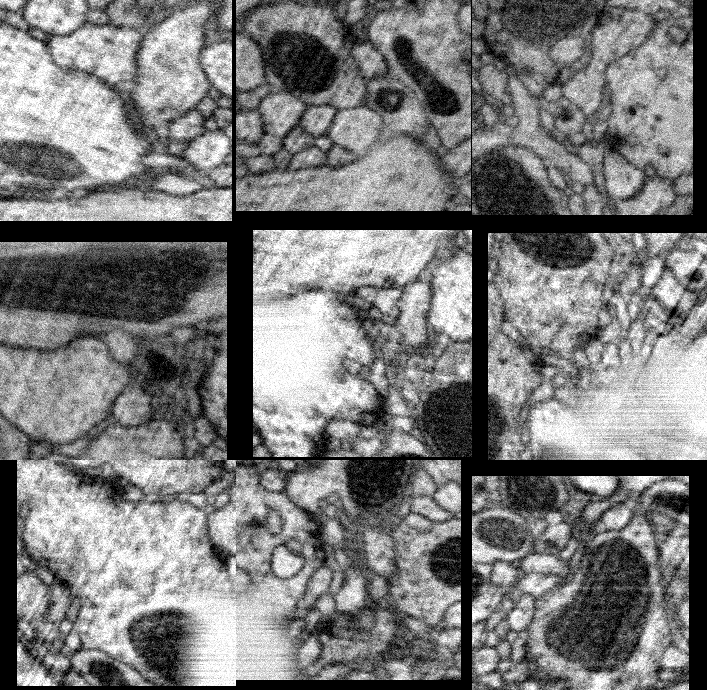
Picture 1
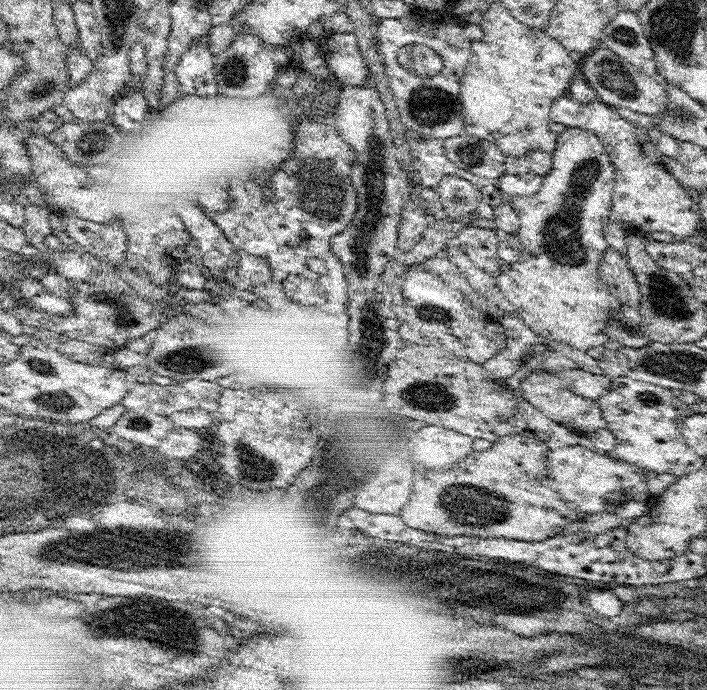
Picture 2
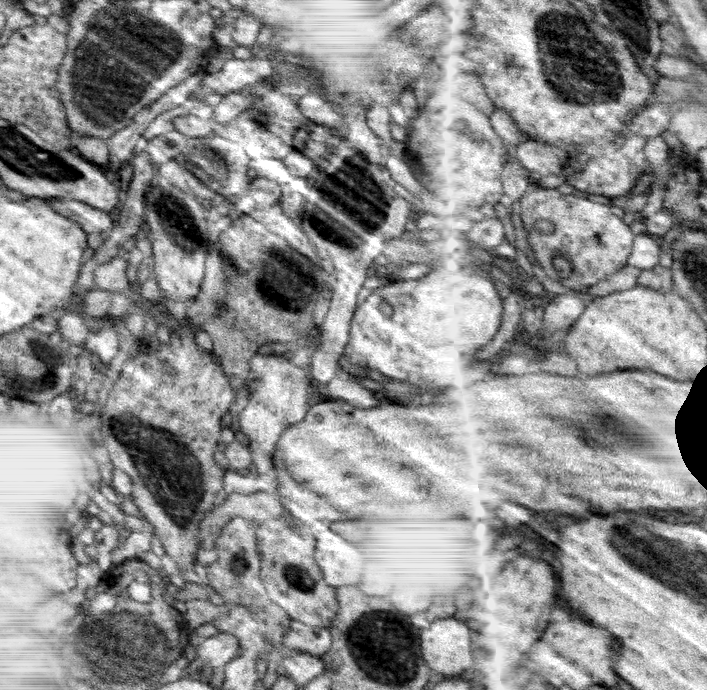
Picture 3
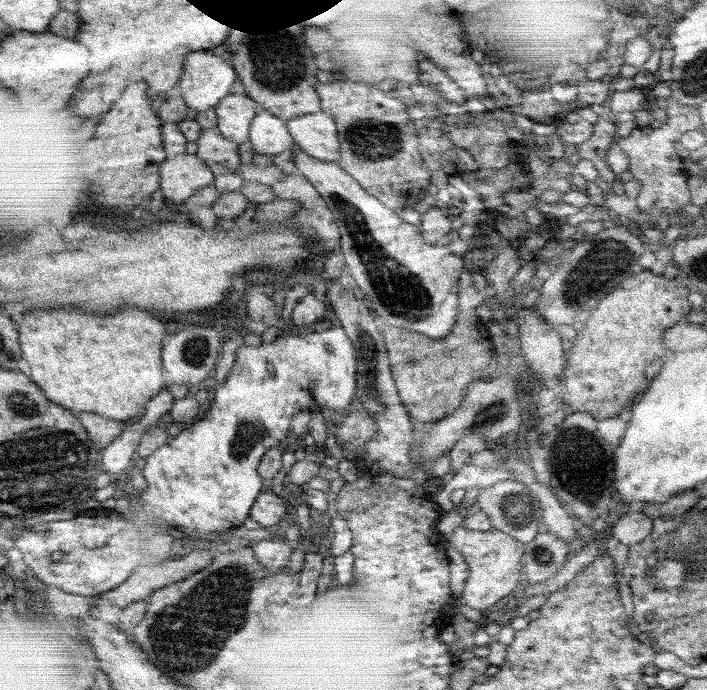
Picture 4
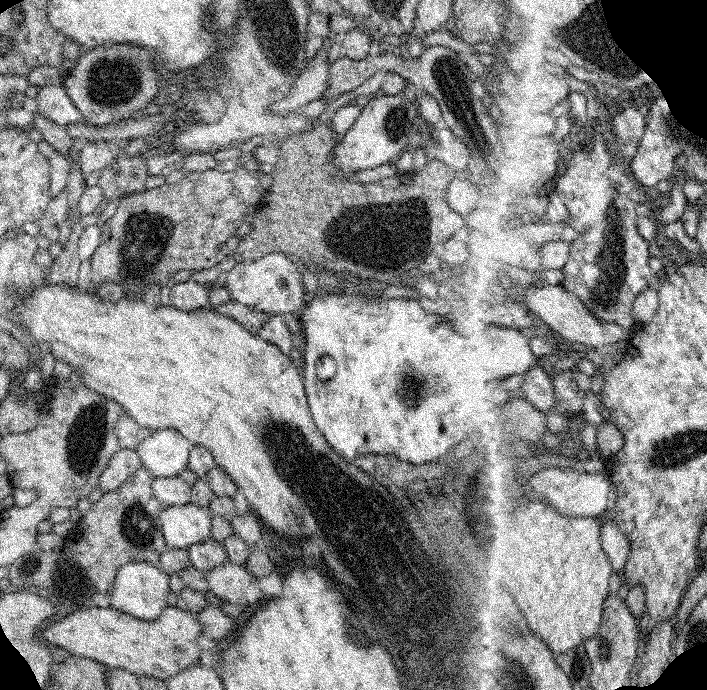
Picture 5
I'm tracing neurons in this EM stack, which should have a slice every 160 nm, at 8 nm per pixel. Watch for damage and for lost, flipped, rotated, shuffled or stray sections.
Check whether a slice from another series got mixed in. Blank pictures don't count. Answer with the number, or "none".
2

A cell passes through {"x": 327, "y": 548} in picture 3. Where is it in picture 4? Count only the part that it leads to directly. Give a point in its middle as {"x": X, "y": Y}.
{"x": 316, "y": 134}

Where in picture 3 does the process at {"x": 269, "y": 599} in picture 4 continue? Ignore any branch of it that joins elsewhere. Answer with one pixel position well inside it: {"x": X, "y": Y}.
{"x": 566, "y": 81}

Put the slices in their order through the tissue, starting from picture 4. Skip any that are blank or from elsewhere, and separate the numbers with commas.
4, 3, 1, 5

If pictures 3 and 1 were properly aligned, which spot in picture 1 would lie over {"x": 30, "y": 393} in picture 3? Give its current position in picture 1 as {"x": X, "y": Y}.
{"x": 679, "y": 276}

